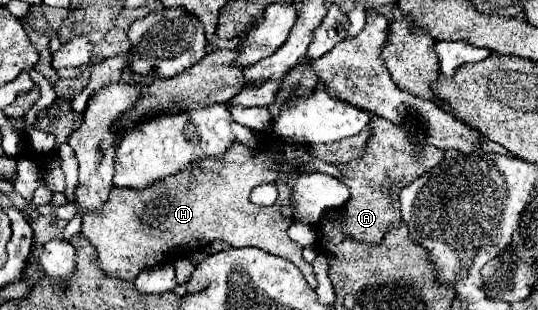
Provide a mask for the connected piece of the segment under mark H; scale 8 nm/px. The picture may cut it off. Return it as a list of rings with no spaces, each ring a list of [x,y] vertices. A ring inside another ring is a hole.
[[[261,133],[261,145],[259,149],[249,149],[247,145],[235,143],[229,147],[229,151],[225,153],[223,159],[211,159],[211,161],[203,161],[201,167],[191,169],[189,171],[181,171],[179,175],[167,177],[147,189],[121,189],[121,187],[113,187],[111,195],[107,199],[107,205],[103,205],[103,213],[95,215],[95,213],[83,213],[83,229],[81,233],[97,247],[99,251],[99,263],[101,269],[107,273],[107,277],[115,277],[115,279],[127,279],[133,281],[137,277],[139,271],[153,267],[155,263],[165,263],[171,255],[171,261],[179,259],[179,257],[187,257],[189,253],[207,247],[211,241],[221,239],[233,247],[259,247],[271,255],[279,255],[289,259],[293,265],[297,265],[303,273],[303,277],[307,279],[307,283],[315,289],[317,287],[317,279],[313,273],[313,265],[305,263],[305,259],[301,257],[301,245],[297,245],[293,239],[289,239],[287,229],[291,227],[293,219],[291,219],[291,207],[289,207],[289,195],[291,189],[289,185],[285,185],[285,181],[279,181],[279,171],[283,173],[309,173],[313,171],[309,165],[297,163],[297,161],[287,161],[281,155],[281,145],[277,147],[277,137],[273,133]],[[276,182],[278,197],[273,205],[266,207],[257,207],[253,203],[249,203],[249,191],[255,185],[263,185]]]

